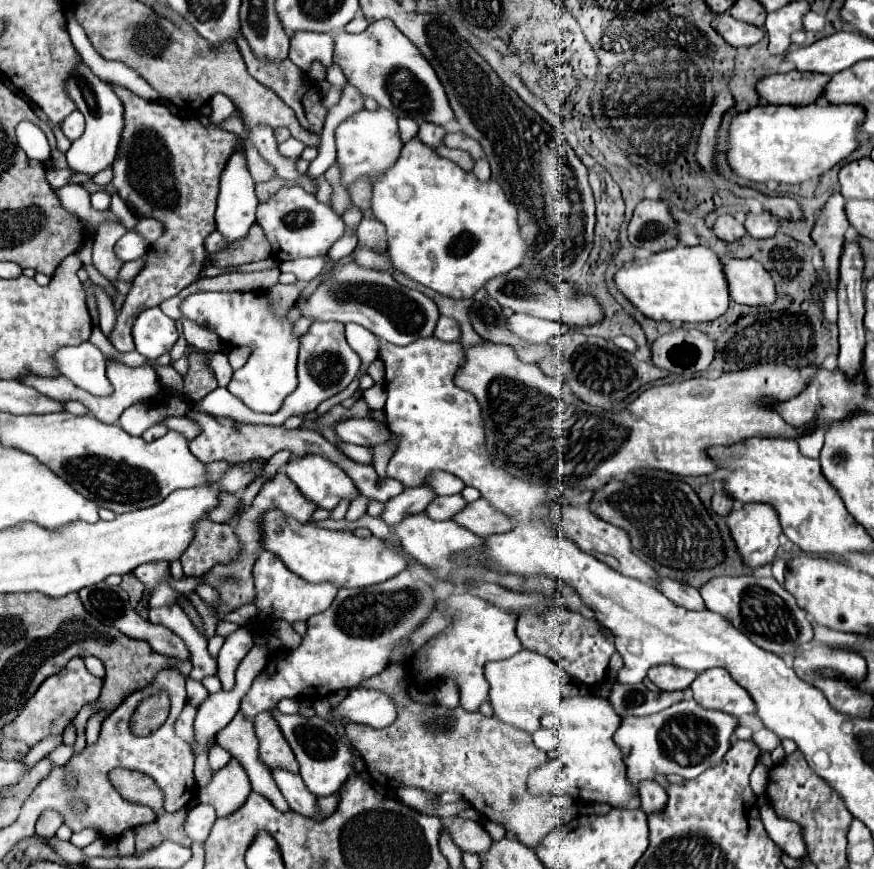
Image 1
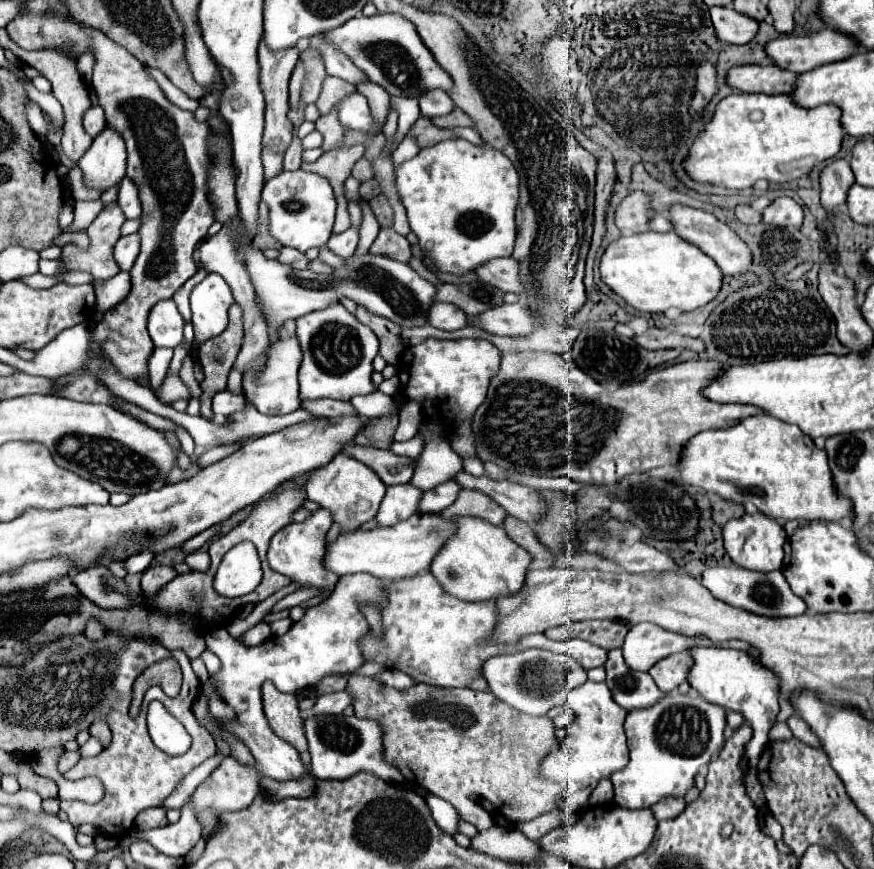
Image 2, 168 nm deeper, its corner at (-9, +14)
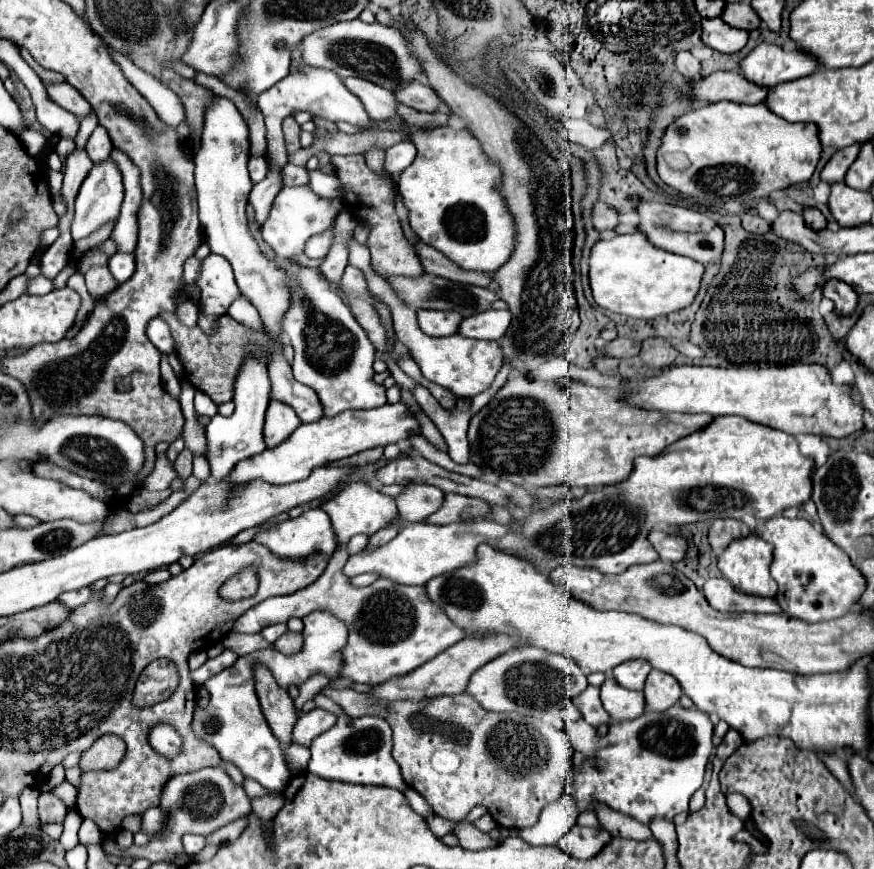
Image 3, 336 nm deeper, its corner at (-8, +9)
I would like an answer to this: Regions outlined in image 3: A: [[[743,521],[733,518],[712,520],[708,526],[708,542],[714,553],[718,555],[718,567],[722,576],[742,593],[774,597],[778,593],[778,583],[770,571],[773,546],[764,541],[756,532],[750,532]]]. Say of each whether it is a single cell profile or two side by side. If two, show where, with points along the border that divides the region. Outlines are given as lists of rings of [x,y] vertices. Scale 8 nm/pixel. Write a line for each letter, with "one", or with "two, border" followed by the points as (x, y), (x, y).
A: two, border (750, 532), (744, 536), (736, 537), (718, 555)

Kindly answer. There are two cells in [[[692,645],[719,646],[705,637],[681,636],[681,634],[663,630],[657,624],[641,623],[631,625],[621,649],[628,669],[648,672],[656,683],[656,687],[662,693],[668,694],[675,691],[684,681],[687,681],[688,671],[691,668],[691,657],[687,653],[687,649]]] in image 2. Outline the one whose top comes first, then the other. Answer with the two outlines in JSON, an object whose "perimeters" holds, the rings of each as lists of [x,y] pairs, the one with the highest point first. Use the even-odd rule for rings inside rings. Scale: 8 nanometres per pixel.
{"perimeters":[[[[641,623],[631,625],[621,649],[628,669],[649,672],[661,658],[687,651],[692,645],[719,646],[705,637],[681,636],[681,634],[663,630],[657,624]]],[[[684,651],[661,658],[650,668],[648,674],[656,683],[656,687],[662,693],[668,694],[687,681],[689,668],[691,668],[691,657]]]]}

